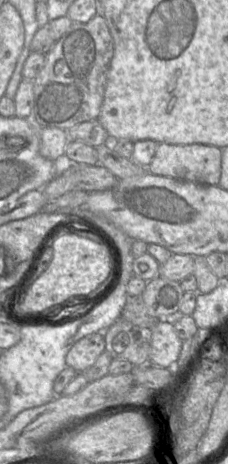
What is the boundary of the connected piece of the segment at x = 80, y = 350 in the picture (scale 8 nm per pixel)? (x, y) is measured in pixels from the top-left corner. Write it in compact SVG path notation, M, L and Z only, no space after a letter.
M103 332L87 335L71 347L65 358L66 365L73 368L77 373L84 372L94 364L104 351Z

